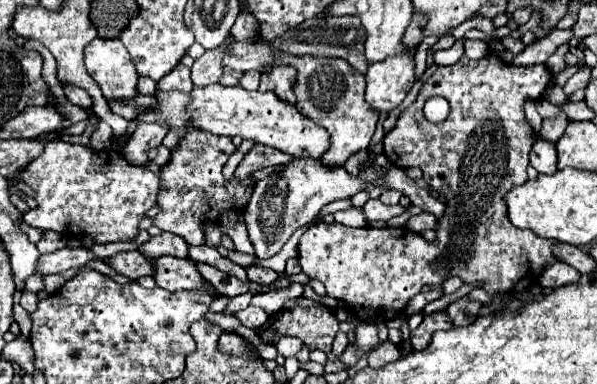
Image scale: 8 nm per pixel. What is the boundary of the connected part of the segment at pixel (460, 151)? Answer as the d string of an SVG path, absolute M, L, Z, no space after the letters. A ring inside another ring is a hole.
M493 53L477 61L461 57L455 65L437 67L437 71L421 87L415 103L399 115L397 125L383 139L383 153L393 165L401 169L421 167L425 183L447 199L443 217L437 219L437 239L427 241L423 235L413 233L407 227L345 227L339 223L327 225L321 221L311 225L299 241L297 249L303 273L321 281L329 297L347 301L365 323L381 323L397 317L405 309L407 301L421 291L421 287L429 285L437 289L449 277L461 277L465 285L481 287L491 297L523 293L535 285L545 267L559 261L553 253L553 245L557 241L543 239L527 229L515 229L507 219L505 193L527 181L525 169L529 165L533 129L525 119L523 103L527 97L539 99L543 95L543 87L547 87L551 81L553 75L545 65L517 67L503 63ZM435 95L445 97L451 105L449 117L443 123L429 123L423 117L423 103Z

